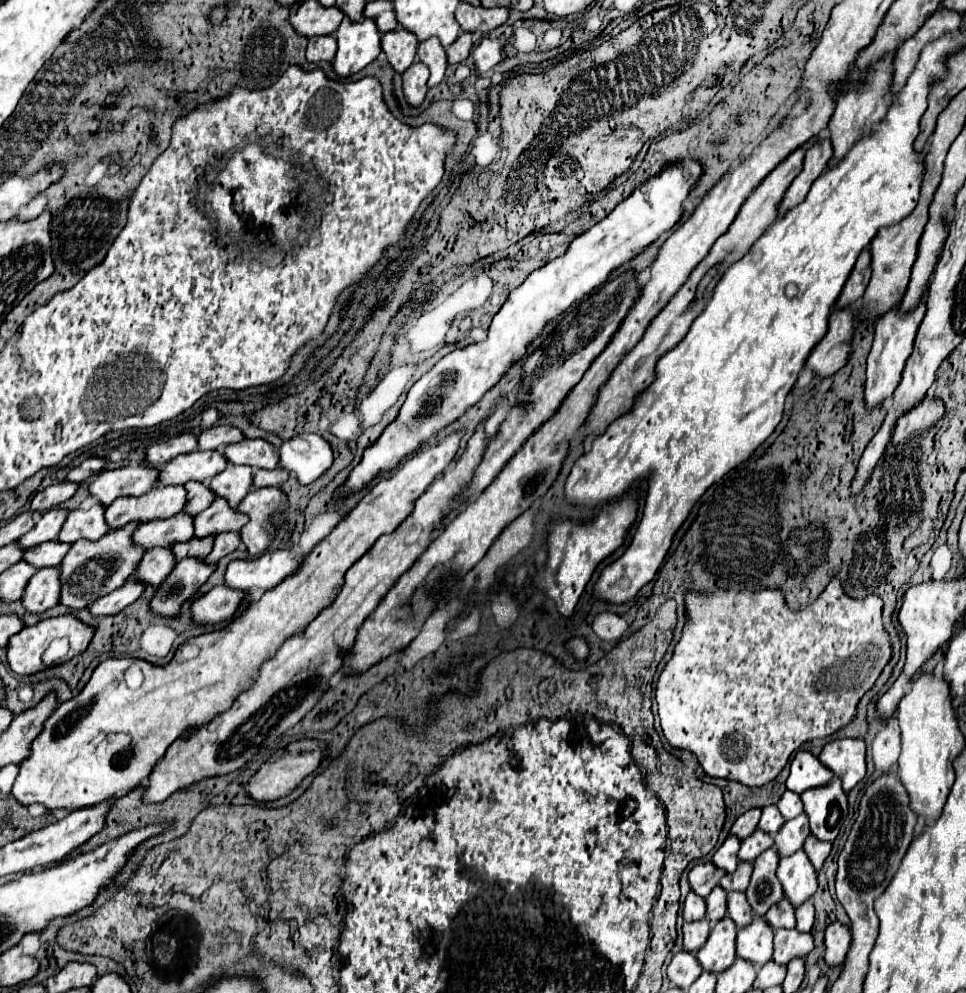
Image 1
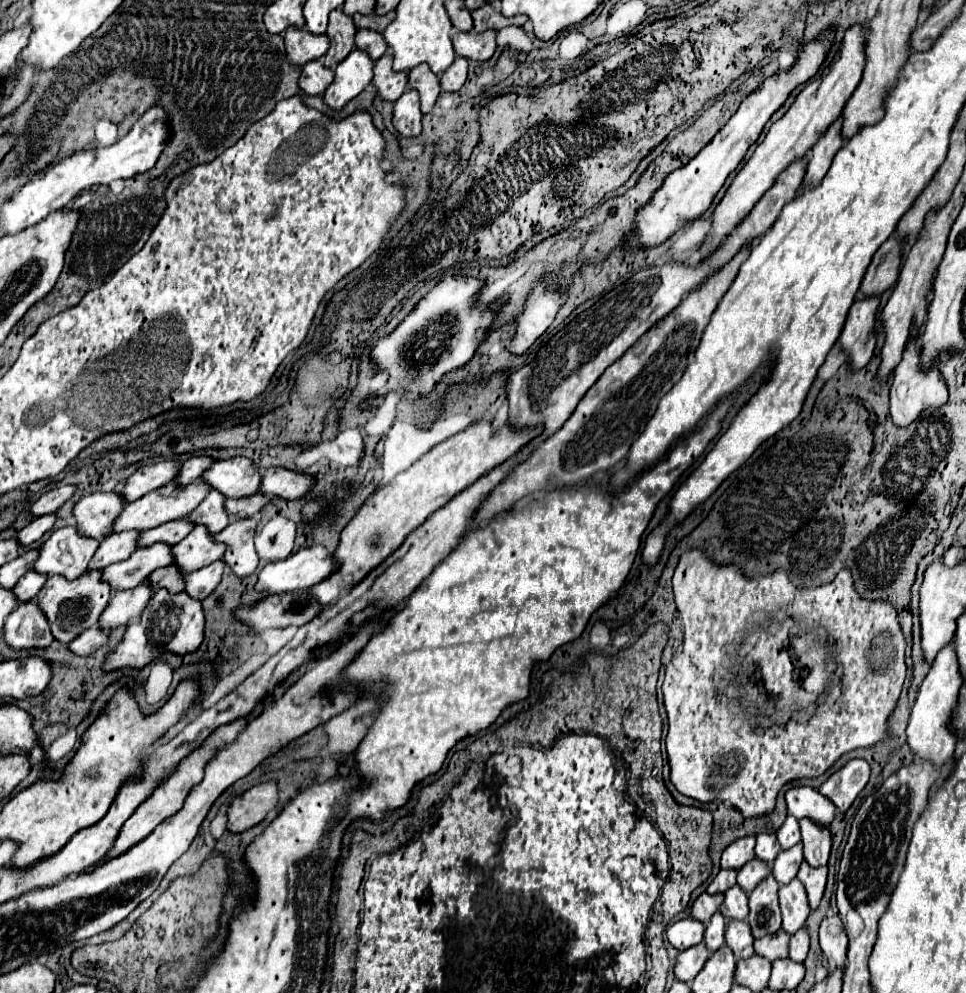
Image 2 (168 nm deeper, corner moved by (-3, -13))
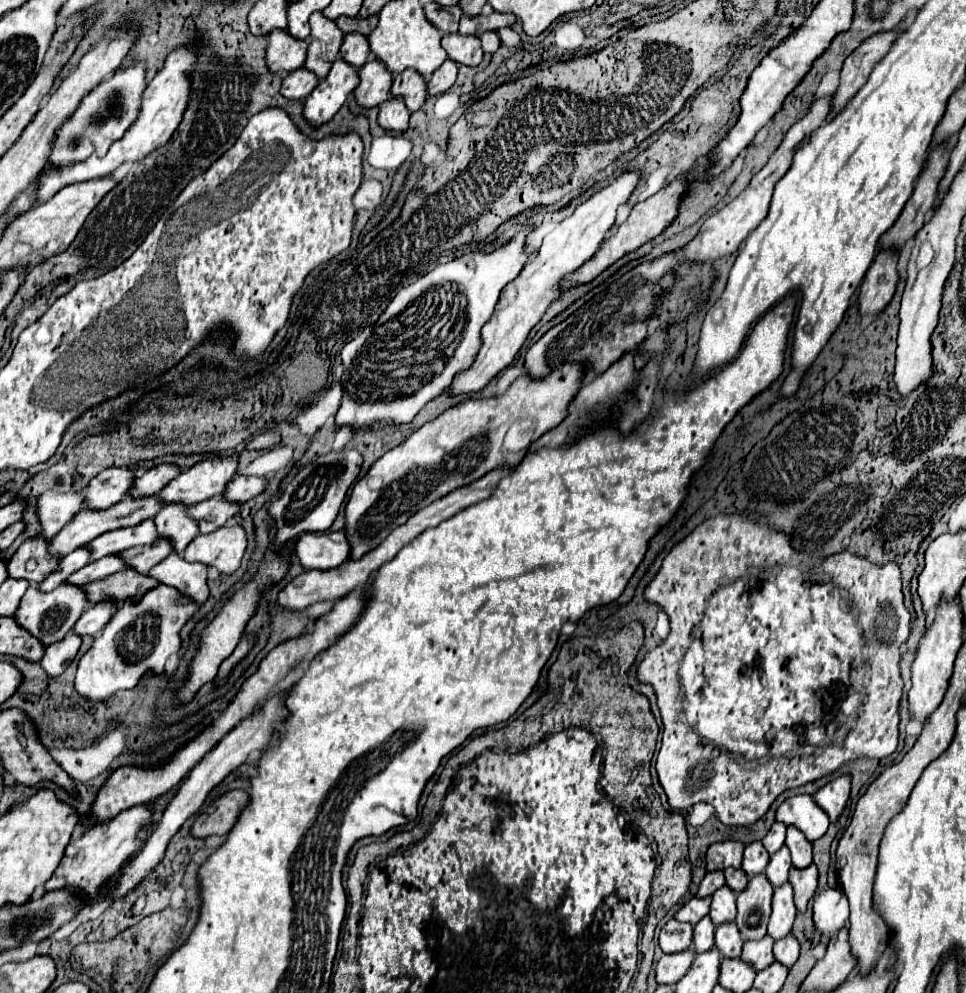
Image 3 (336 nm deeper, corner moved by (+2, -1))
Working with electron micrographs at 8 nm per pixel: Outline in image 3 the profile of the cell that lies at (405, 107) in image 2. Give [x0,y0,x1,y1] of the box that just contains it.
[378,97,410,131]

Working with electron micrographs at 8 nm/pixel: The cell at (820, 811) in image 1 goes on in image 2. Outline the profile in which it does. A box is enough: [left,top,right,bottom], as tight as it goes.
[799,819,831,867]

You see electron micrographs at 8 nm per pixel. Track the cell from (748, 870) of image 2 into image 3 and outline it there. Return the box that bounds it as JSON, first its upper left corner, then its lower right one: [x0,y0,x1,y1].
[724,867,748,893]

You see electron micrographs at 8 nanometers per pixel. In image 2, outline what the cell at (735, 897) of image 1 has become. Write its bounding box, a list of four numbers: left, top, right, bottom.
[725,921,753,959]

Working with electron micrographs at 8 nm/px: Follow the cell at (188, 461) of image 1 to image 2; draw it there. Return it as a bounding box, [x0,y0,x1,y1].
[111,483,209,533]

